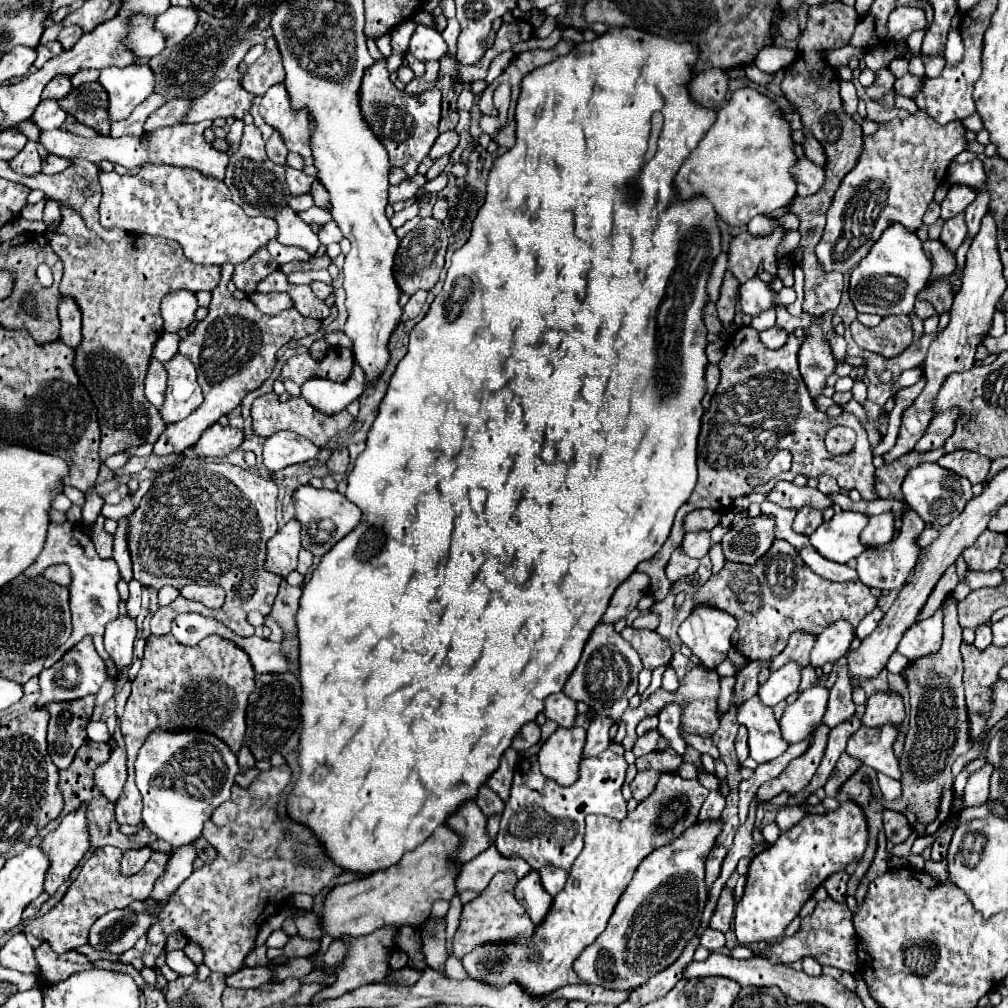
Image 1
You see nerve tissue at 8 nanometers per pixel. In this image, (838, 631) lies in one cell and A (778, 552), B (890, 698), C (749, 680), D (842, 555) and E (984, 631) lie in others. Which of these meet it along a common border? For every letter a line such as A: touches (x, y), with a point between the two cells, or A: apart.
A: touches (839, 620)
B: apart
C: apart
D: apart
E: apart

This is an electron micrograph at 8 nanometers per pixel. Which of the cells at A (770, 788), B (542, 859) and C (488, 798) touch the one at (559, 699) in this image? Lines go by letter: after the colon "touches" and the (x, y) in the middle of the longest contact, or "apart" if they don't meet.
A: apart
B: apart
C: apart

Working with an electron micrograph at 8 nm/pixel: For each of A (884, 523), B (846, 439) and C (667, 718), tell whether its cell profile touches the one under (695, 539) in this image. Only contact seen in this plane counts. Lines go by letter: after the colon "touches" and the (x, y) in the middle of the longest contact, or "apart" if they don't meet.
A: apart
B: apart
C: apart

